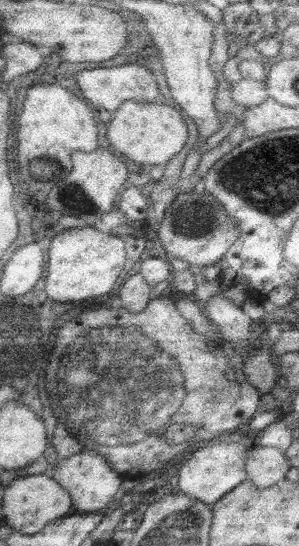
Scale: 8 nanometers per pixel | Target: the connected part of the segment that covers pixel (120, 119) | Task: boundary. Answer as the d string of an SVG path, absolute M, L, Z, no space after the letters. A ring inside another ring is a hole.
M126 100L110 115L111 118L105 124L105 138L110 152L125 156L144 169L169 162L185 144L188 132L184 118L169 101L157 104L155 101L139 103Z

